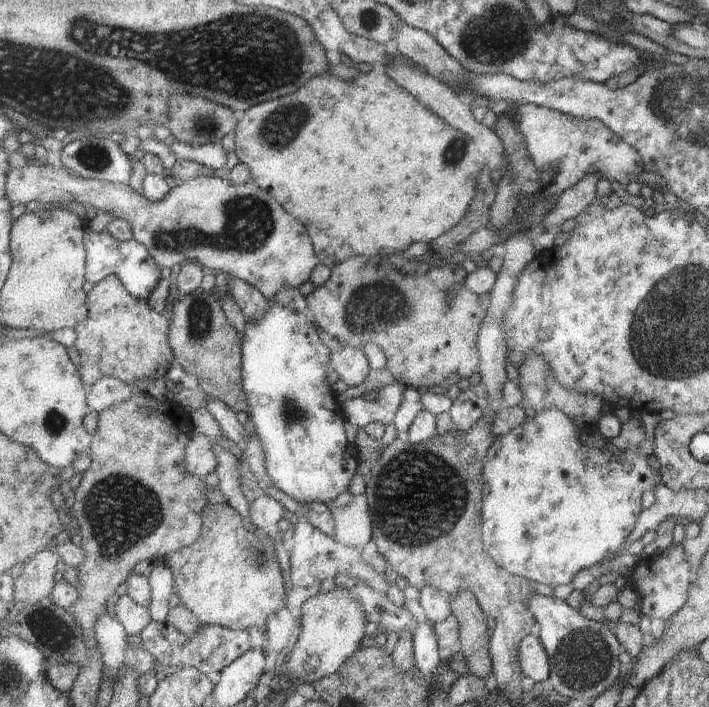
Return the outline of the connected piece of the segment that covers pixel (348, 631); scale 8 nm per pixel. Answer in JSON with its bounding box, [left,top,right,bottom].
[283,587,369,684]

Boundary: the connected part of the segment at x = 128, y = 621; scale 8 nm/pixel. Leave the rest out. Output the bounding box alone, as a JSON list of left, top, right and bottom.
[115,594,153,636]

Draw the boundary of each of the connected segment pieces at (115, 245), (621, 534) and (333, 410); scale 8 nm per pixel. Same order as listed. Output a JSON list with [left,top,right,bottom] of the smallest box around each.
[[84,227,162,301],[482,409,661,587],[243,302,361,504]]

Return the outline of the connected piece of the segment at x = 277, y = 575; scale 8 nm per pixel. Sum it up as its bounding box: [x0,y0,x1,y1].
[168,503,285,631]

